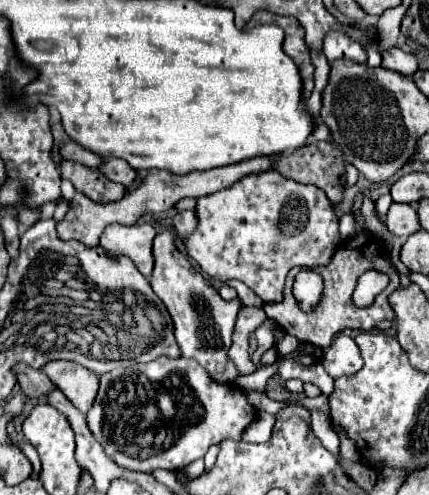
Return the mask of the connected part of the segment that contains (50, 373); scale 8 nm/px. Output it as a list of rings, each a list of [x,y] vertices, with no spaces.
[[[63,360],[49,362],[41,370],[77,406],[79,412],[85,414],[91,408],[91,402],[95,400],[99,388],[99,378],[95,378],[91,370],[83,368],[81,364]]]

